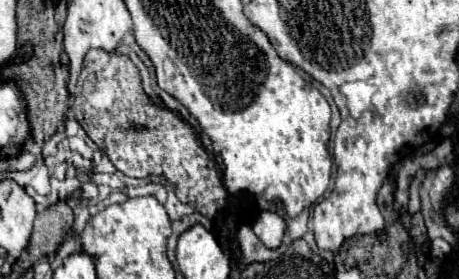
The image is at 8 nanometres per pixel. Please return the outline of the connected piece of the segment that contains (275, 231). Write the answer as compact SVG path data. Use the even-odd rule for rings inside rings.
M262 211L252 228L268 249L278 249L286 235L286 221L276 211Z

